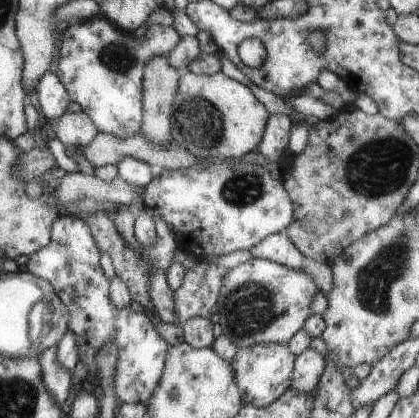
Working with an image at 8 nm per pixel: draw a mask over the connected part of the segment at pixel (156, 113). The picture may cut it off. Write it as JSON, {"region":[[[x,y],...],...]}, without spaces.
{"region":[[[155,55],[144,64],[142,76],[142,119],[140,133],[153,144],[165,144],[170,138],[170,118],[176,84],[184,73],[169,64],[166,55]]]}

